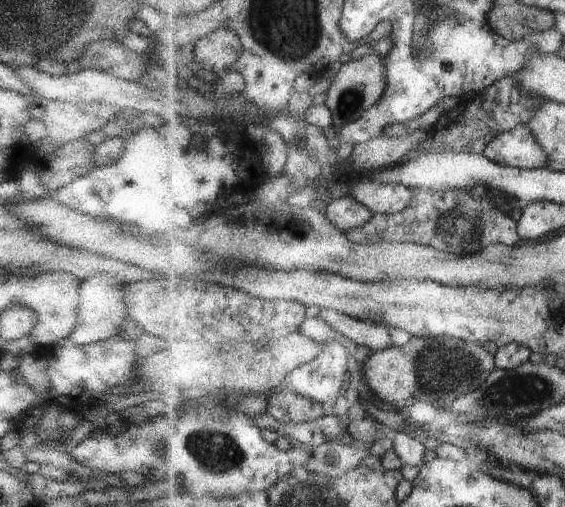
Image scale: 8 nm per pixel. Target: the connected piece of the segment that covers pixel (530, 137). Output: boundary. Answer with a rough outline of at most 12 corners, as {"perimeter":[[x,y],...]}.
{"perimeter":[[529,125],[500,134],[483,155],[540,169],[549,153]]}

